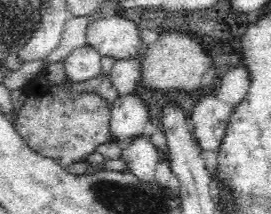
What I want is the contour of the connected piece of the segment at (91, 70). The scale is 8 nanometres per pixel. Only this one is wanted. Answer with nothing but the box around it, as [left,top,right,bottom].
[64,45,102,82]

